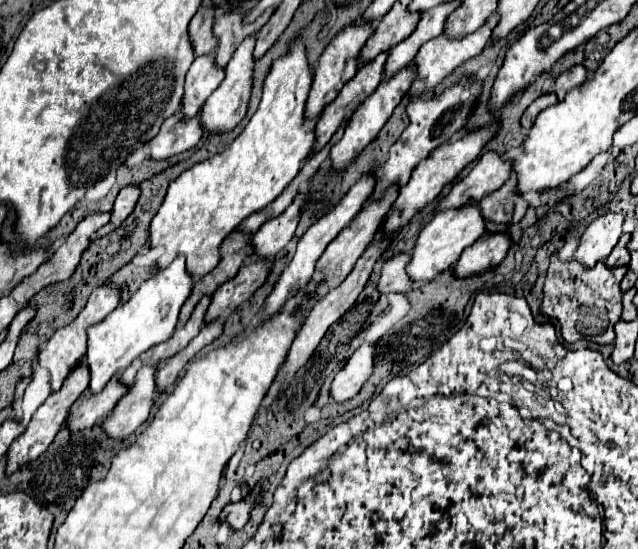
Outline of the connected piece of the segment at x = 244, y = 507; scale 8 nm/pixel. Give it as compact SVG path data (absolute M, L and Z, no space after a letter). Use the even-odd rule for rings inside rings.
M254 487L252 495L250 495L248 499L244 499L244 501L240 501L240 503L228 503L228 505L222 509L218 521L220 521L220 523L228 523L232 531L242 529L242 527L248 523L250 509L254 507L254 501L256 501L258 493L260 493L260 487Z

